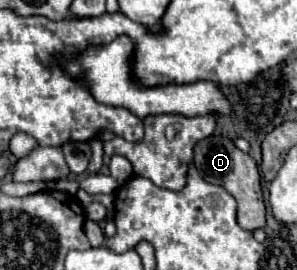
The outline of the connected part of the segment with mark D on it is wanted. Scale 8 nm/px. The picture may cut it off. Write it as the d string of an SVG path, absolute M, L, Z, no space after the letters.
M213 135L213 137L207 137L207 139L201 139L197 145L195 145L195 159L193 159L193 165L199 169L201 177L207 181L207 183L213 183L213 185L221 185L225 187L237 201L237 223L247 229L247 231L255 231L255 229L261 229L265 227L265 217L267 217L267 209L265 209L265 203L263 203L263 191L261 191L261 177L259 177L259 171L257 171L257 163L255 159L245 153L245 151L239 151L231 139L227 137L221 137L221 135Z

